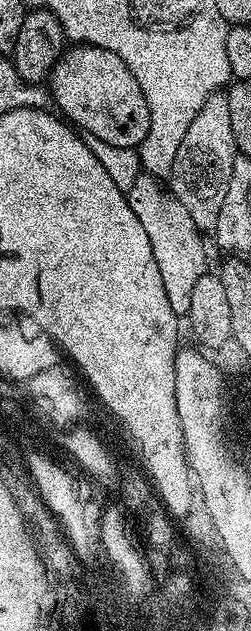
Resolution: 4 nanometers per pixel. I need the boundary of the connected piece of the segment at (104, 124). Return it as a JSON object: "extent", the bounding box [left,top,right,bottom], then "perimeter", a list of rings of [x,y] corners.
{"extent":[49,44,149,149],"perimeter":[[[75,44],[68,47],[63,57],[56,62],[49,77],[49,91],[54,107],[57,109],[80,133],[89,134],[111,146],[129,147],[137,149],[149,134],[149,104],[145,102],[145,94],[141,94],[141,86],[137,86],[137,78],[113,54],[113,50],[98,48],[92,44]]]}

